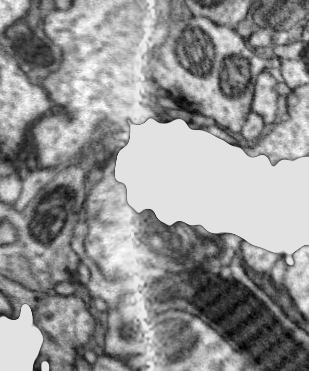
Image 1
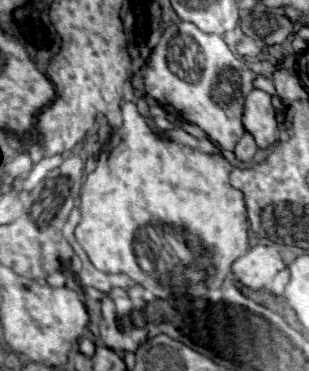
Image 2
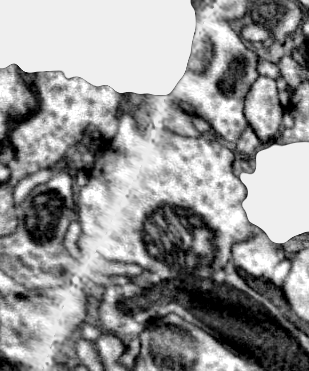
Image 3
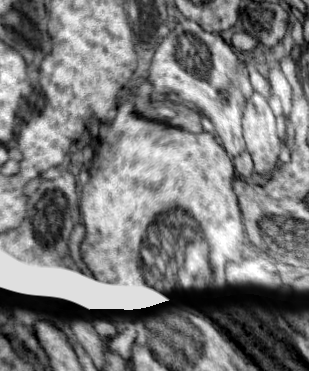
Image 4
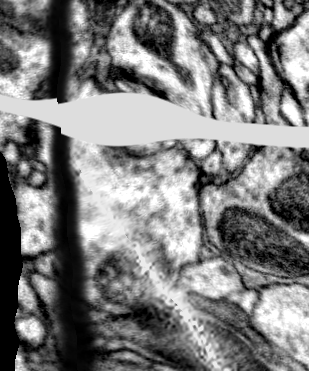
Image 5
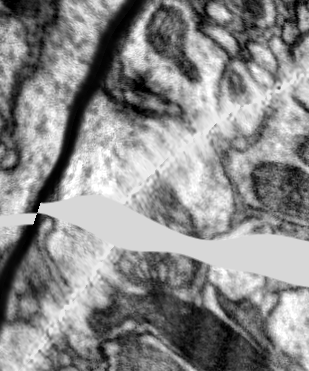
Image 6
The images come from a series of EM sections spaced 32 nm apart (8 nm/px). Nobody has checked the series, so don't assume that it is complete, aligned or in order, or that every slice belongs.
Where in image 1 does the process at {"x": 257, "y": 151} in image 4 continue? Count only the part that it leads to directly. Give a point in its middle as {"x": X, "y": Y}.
{"x": 265, "y": 104}

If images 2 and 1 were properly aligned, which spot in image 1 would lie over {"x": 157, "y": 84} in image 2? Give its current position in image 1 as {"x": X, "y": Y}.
{"x": 166, "y": 77}

